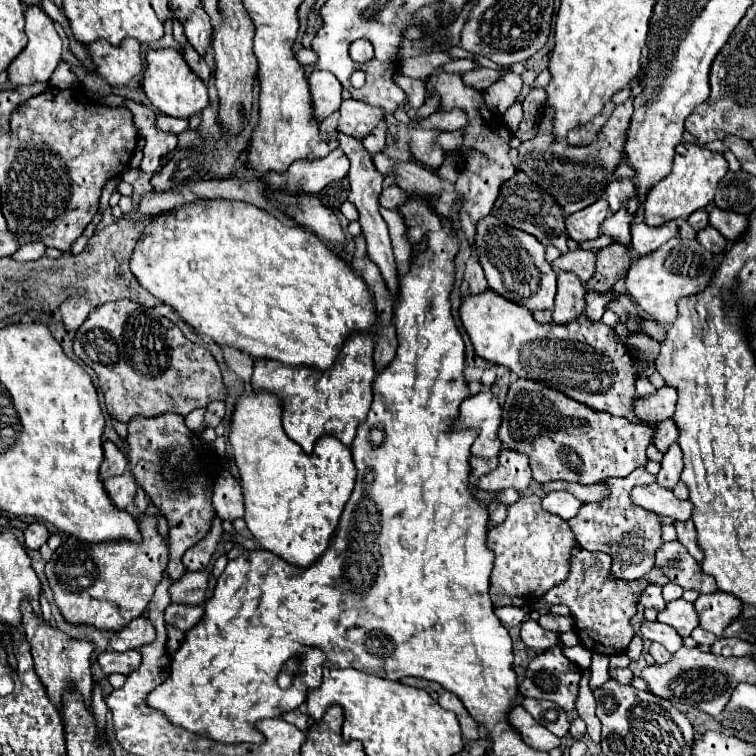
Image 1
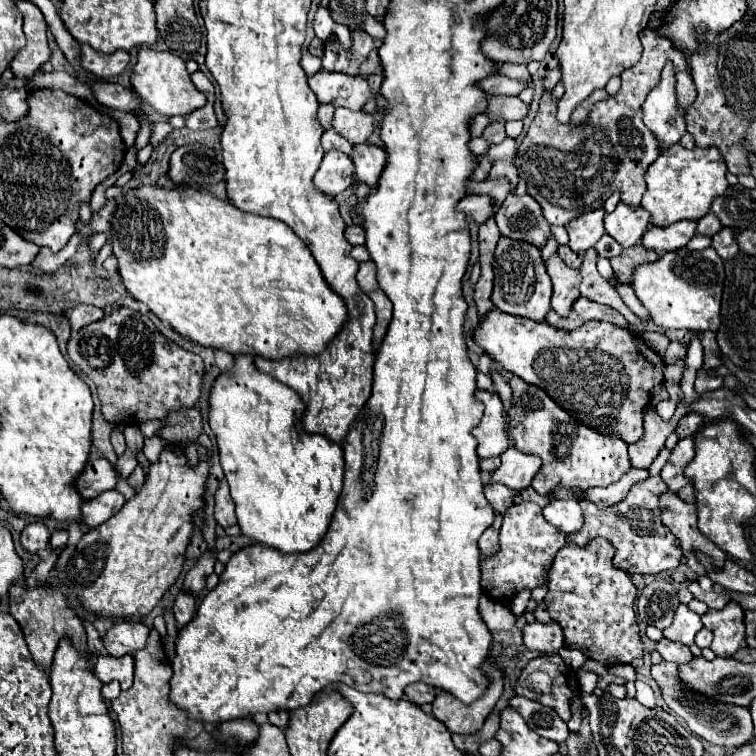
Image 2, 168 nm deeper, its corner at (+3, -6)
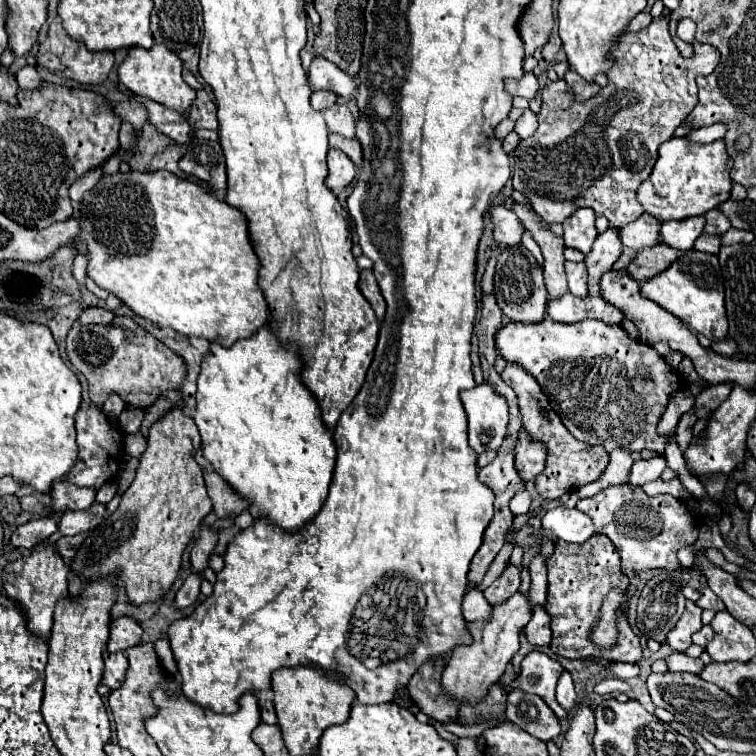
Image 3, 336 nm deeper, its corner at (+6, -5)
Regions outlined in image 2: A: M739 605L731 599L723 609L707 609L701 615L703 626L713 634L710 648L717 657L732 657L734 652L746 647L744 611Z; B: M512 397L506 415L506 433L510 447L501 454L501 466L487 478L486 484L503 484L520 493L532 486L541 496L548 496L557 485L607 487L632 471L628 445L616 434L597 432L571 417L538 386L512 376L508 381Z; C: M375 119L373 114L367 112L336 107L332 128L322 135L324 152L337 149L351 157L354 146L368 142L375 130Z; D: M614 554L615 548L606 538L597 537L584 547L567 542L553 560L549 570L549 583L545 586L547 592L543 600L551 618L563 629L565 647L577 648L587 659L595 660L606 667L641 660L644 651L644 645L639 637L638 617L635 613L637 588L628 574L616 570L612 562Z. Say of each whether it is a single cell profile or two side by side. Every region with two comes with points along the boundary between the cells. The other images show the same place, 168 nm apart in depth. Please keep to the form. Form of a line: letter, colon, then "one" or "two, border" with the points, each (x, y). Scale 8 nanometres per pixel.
A: one
B: two, border (511, 445), (524, 453), (535, 455), (540, 460), (540, 466), (533, 476), (530, 485)
C: two, border (333, 127), (338, 134), (353, 146)
D: one

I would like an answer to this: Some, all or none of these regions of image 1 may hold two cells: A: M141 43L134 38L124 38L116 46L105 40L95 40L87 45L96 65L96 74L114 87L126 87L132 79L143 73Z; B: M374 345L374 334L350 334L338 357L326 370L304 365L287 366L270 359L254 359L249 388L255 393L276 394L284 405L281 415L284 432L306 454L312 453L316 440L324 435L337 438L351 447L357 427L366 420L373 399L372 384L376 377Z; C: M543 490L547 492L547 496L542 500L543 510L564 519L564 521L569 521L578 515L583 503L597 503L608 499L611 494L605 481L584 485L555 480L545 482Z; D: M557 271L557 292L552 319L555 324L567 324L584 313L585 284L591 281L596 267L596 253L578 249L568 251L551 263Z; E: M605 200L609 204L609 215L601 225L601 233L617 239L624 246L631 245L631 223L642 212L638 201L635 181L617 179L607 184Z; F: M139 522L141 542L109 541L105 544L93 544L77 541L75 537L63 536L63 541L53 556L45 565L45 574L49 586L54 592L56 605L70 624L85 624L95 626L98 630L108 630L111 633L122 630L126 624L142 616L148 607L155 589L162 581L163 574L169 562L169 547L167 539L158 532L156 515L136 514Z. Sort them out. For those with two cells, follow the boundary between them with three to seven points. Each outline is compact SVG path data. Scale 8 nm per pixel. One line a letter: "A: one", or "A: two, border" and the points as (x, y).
A: one
B: one
C: two, border (547, 493), (553, 490), (564, 490), (573, 494), (582, 503)
D: two, border (557, 271), (566, 270), (573, 272), (584, 285)
E: two, border (610, 212), (614, 212), (622, 206), (630, 214), (636, 216)
F: one

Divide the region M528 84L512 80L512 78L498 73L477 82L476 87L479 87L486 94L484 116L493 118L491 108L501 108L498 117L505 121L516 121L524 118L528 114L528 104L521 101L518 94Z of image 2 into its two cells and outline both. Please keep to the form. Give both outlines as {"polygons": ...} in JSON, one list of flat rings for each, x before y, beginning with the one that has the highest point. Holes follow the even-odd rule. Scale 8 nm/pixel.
{"polygons":[[[495,73,477,82,476,87,479,87,486,95,518,96,528,84]],[[486,95,486,108,484,116,493,118,491,108,501,108,499,118,505,121,516,121,524,118,528,113,528,104,521,101,518,96]]]}

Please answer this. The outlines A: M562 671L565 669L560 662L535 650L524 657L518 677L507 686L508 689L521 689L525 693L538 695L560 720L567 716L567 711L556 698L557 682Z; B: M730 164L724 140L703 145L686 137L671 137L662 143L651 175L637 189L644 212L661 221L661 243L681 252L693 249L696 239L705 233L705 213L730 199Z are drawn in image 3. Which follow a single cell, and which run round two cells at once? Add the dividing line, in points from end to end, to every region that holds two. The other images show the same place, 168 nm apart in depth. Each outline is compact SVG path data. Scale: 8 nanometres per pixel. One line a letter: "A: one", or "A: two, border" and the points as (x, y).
A: one
B: two, border (704, 216), (697, 215), (676, 221), (665, 220), (661, 223)

